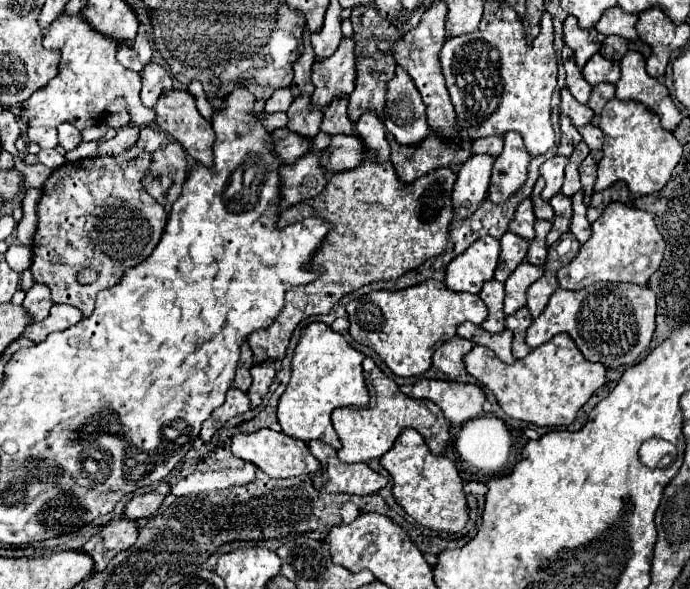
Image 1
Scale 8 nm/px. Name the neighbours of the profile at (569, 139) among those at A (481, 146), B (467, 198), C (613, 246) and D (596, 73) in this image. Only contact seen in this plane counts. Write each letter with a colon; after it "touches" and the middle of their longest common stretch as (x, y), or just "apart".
A: apart
B: apart
C: apart
D: apart

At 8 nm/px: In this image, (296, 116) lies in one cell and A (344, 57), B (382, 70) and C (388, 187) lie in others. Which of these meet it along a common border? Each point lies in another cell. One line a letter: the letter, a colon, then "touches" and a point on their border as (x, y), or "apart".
A: touches (313, 109)
B: apart
C: apart

